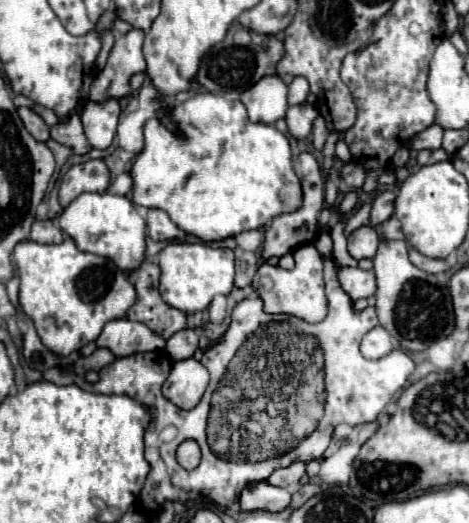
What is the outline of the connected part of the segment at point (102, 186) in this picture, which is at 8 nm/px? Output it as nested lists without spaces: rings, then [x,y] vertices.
[[[87,160],[71,166],[61,178],[59,202],[65,208],[83,192],[105,192],[109,186],[109,170],[103,160]]]

